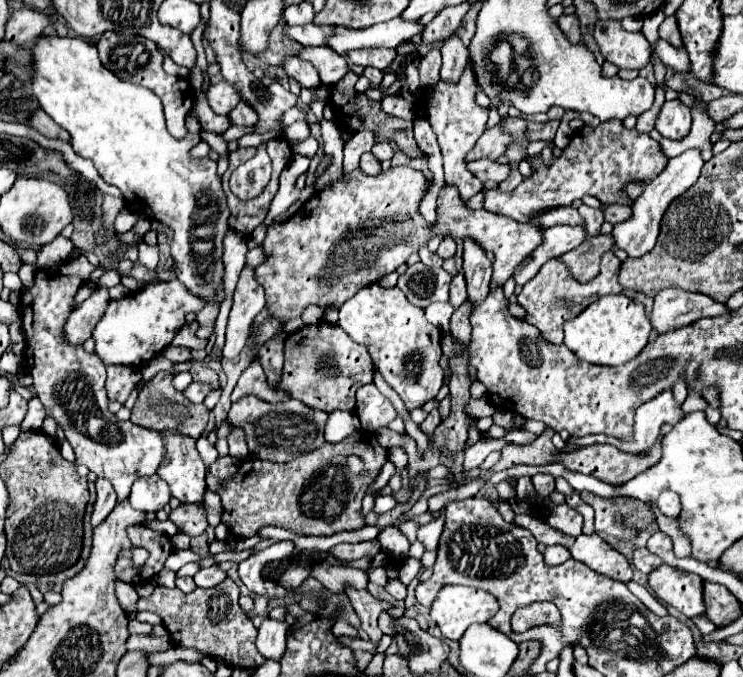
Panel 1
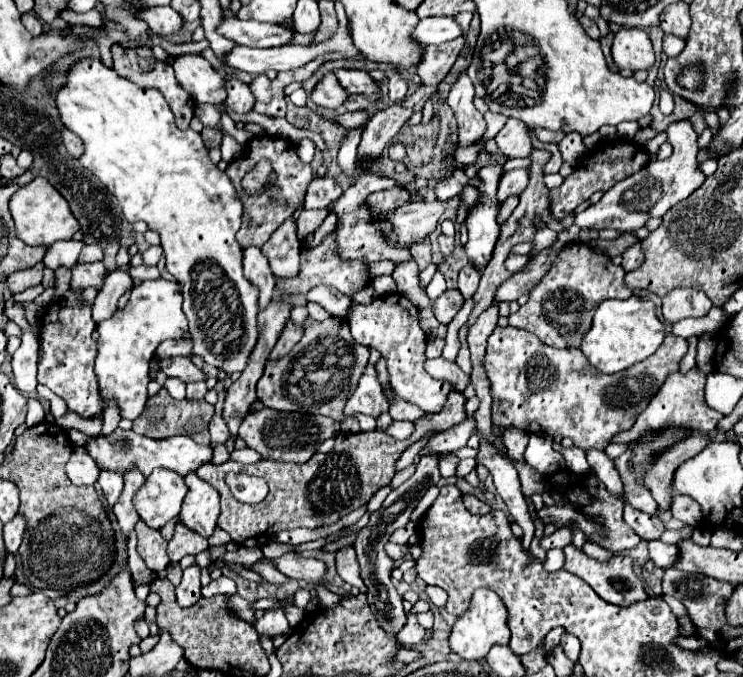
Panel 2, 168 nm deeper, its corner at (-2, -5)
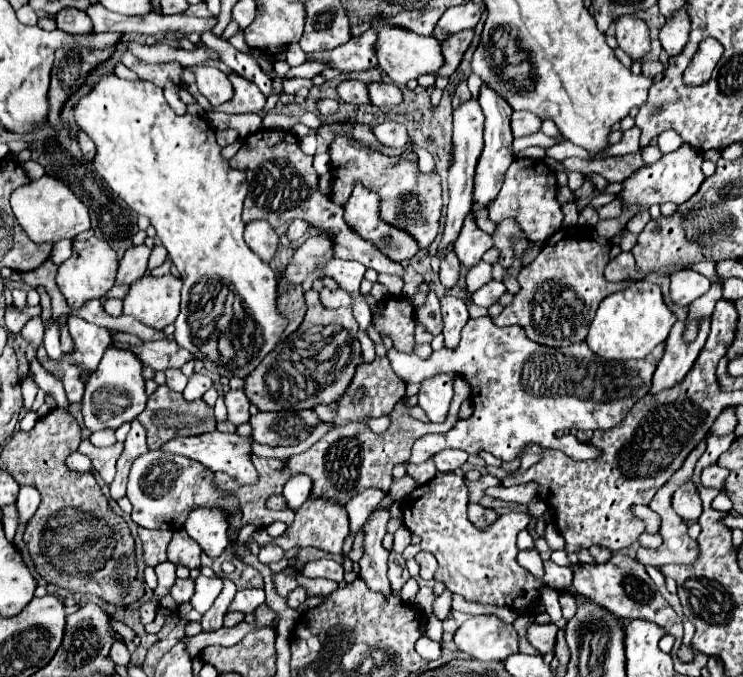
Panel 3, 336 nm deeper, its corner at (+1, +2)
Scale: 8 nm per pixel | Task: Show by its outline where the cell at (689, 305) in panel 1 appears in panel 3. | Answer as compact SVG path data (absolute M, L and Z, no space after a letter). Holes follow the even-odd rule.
M682 268L672 274L670 294L678 306L692 304L696 298L706 294L708 288L710 288L710 280L690 268Z

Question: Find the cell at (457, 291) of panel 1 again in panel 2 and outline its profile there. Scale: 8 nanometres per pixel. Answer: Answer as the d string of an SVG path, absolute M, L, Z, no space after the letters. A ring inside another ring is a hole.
M465 265L461 271L459 271L459 291L463 295L463 299L471 299L477 285L479 285L479 277L481 273L475 271L475 267L471 265Z

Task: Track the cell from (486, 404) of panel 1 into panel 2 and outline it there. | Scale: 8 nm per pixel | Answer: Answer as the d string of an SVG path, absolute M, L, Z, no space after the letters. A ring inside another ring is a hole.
M453 391L449 393L449 399L441 413L431 415L431 419L427 421L423 419L417 421L415 433L411 435L409 441L397 441L383 431L369 431L369 433L347 431L335 437L335 447L331 455L315 453L315 457L311 457L303 465L291 465L281 461L257 461L251 465L241 465L229 459L223 465L205 463L197 469L197 475L219 491L221 515L217 525L231 535L231 541L235 541L241 547L263 547L269 541L273 541L275 535L281 531L293 531L297 527L315 529L315 527L337 523L341 517L365 505L377 489L391 483L395 475L395 461L401 457L405 447L421 439L427 431L435 431L435 429L445 431L465 419L467 419L465 397L459 391ZM229 471L247 473L265 479L269 485L267 497L257 505L245 505L237 501L225 483L225 475Z

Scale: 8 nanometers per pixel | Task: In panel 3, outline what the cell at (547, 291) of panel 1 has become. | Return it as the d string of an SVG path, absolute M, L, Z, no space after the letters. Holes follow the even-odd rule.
M572 226L562 228L548 242L544 242L540 254L520 270L518 284L520 292L514 294L510 306L502 310L492 322L500 328L504 326L522 326L526 336L532 342L544 346L570 346L584 342L598 310L598 304L618 292L624 290L630 282L606 282L604 280L604 266L610 262L610 240L596 234L590 226Z

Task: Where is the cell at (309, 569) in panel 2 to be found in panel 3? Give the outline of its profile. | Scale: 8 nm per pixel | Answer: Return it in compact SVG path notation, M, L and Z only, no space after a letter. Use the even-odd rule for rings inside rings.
M266 544L266 546L260 546L258 560L260 560L262 564L270 564L270 562L278 562L282 556L284 556L284 550L280 550L280 546L276 546L276 544Z

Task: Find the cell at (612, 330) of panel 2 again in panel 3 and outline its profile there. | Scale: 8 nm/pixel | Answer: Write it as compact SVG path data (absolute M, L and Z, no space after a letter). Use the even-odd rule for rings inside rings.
M648 280L632 282L628 288L614 292L600 302L596 318L586 338L590 350L606 360L640 360L668 338L670 328L676 322L676 314L666 306L658 284Z

